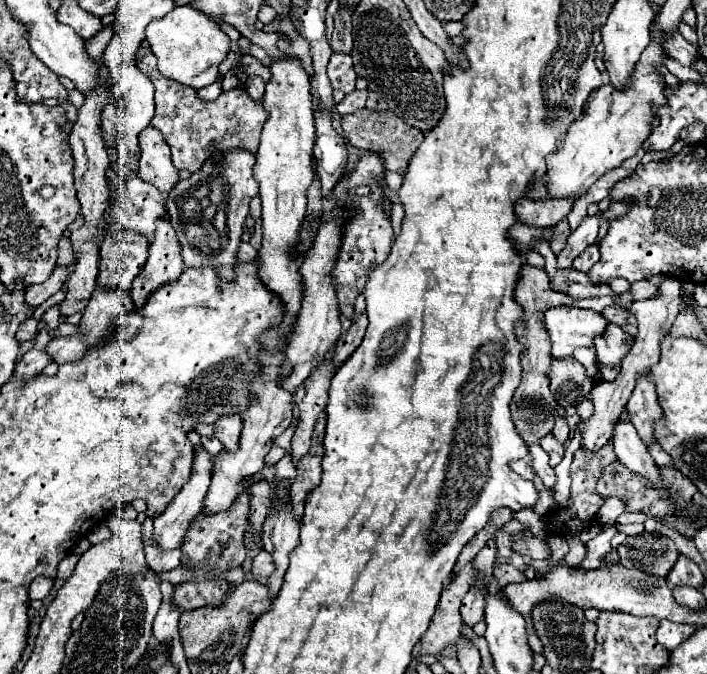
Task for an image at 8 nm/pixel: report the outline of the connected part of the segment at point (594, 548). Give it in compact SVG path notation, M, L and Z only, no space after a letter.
M613 523L609 525L603 525L601 531L597 533L597 537L593 537L589 543L587 543L587 557L583 559L581 567L583 569L597 569L597 567L603 567L603 557L611 551L611 545L609 541L613 539L613 535L617 533L617 527Z

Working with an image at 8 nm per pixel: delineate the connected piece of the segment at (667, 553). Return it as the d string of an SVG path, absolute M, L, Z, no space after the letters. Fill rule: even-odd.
M641 533L635 537L627 537L617 551L621 557L621 565L637 567L645 573L659 577L669 575L679 555L675 543L669 537L657 533Z

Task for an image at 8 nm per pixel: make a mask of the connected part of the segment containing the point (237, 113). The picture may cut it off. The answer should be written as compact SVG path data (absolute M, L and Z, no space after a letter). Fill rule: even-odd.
M153 53L139 61L139 69L155 85L155 117L151 119L151 125L165 135L173 165L177 169L201 169L213 151L211 147L221 147L223 151L229 147L245 147L253 153L257 151L261 129L267 117L261 101L253 101L243 87L223 91L215 101L201 101L193 89L163 77L157 69L157 57Z

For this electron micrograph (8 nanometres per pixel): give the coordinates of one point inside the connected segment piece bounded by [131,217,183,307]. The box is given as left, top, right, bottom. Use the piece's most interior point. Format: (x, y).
(164, 264)

